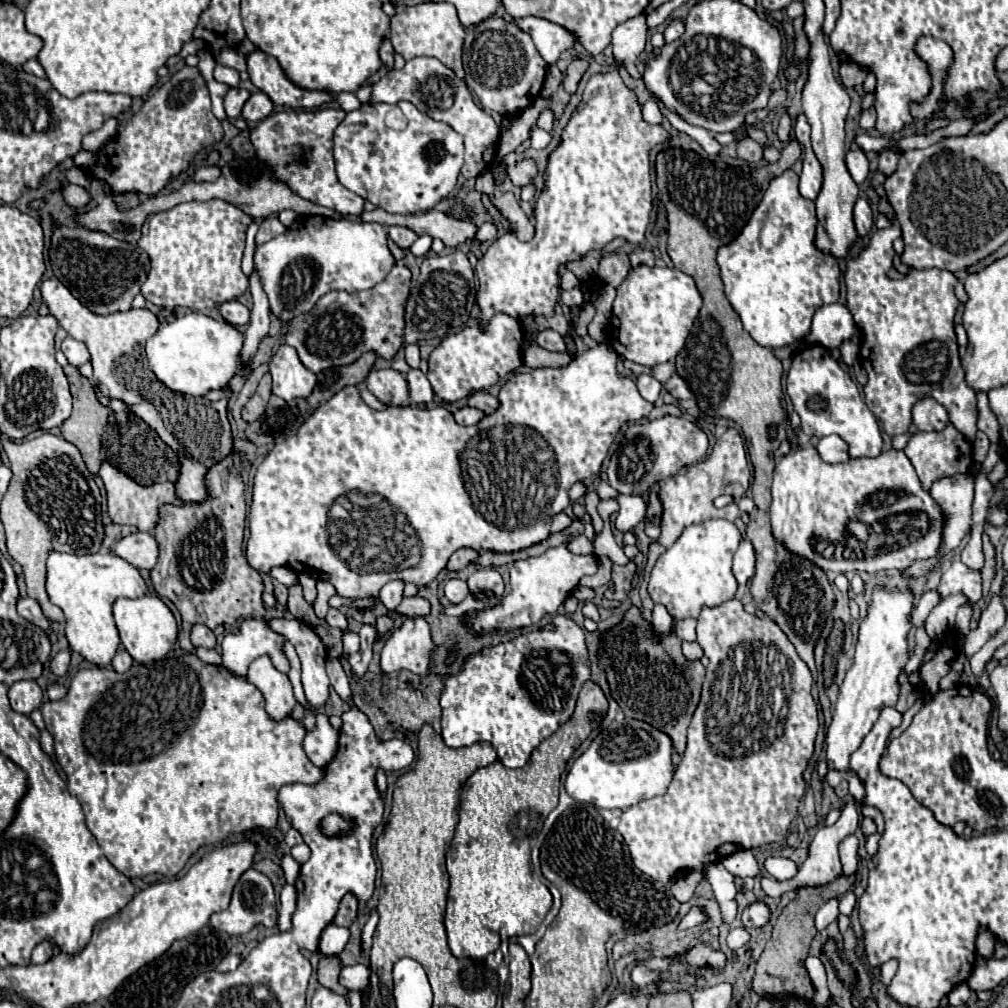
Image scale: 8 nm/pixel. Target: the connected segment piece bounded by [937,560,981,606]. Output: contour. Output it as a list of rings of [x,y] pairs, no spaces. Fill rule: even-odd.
[[[953,560],[951,566],[943,572],[943,578],[937,590],[943,598],[949,594],[963,592],[969,596],[973,606],[981,598],[981,574],[969,570],[961,560]]]

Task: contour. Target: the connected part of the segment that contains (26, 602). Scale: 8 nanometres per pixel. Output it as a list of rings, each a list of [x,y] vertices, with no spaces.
[[[19,596],[19,598],[17,598],[17,612],[19,612],[23,618],[27,618],[29,622],[33,622],[35,626],[43,628],[47,634],[51,632],[49,620],[43,616],[39,604],[37,604],[33,598],[29,598],[29,596]]]

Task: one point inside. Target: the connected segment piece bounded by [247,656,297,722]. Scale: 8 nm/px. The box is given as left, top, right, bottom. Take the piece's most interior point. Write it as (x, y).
(279, 701)

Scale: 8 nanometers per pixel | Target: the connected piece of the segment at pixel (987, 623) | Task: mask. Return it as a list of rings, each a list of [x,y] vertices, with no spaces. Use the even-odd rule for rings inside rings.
[[[997,596],[987,604],[985,612],[981,614],[979,628],[967,634],[967,640],[965,640],[967,656],[973,656],[1003,624],[1005,624],[1005,606],[1001,604],[1001,598]]]

